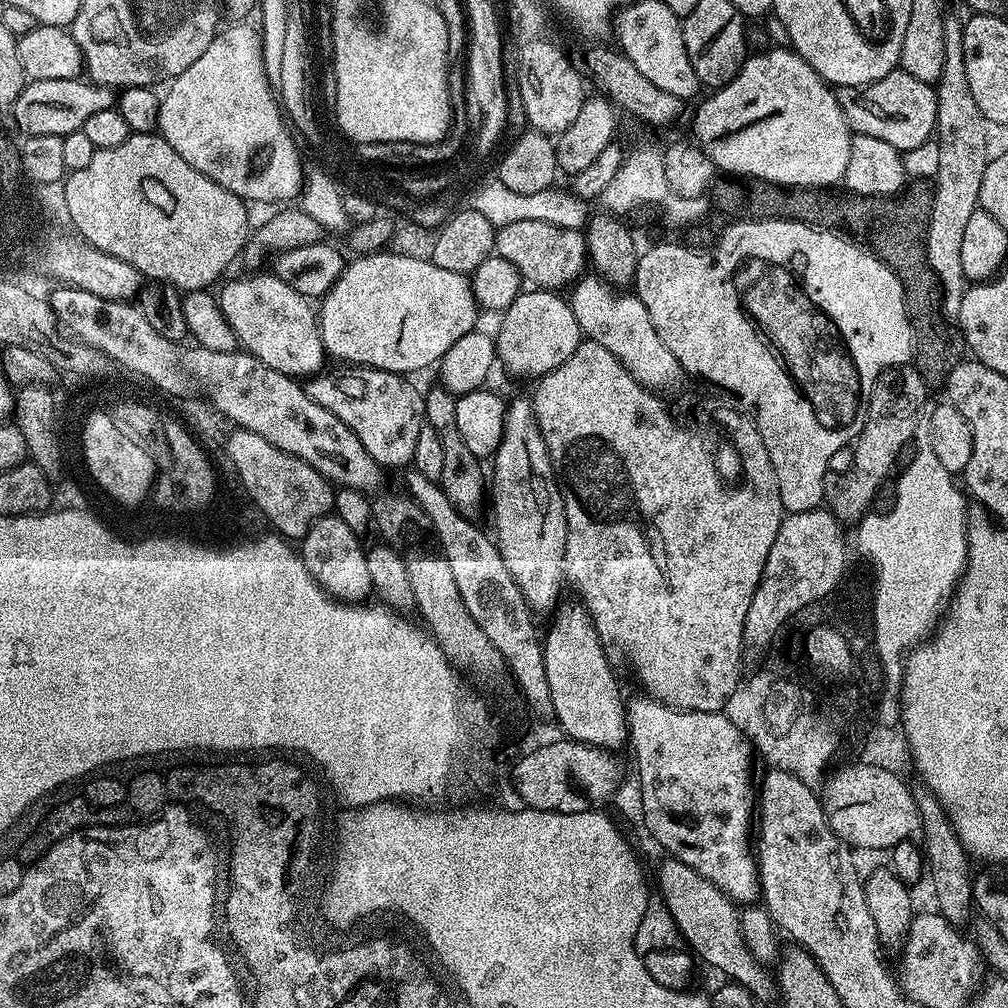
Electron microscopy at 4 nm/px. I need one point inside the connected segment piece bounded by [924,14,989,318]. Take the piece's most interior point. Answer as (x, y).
(960, 132)

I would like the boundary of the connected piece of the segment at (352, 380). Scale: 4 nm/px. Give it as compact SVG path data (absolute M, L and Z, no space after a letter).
M344 366L341 372L329 372L323 370L316 375L307 377L304 389L318 406L326 406L334 418L346 422L354 434L358 434L358 442L366 446L366 454L374 458L374 462L379 464L381 469L397 468L403 470L412 464L414 450L418 447L418 434L426 427L424 418L424 392L416 389L411 384L411 379L405 378L399 372L387 372L381 368L365 368L363 366Z

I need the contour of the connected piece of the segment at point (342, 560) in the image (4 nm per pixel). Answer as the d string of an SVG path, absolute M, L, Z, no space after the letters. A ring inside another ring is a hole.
M327 512L320 516L311 524L307 533L302 537L300 542L300 553L304 564L310 570L311 574L328 592L337 599L346 602L360 602L367 599L373 591L372 579L370 578L369 562L367 551L362 546L361 537L346 524L340 516L334 512Z

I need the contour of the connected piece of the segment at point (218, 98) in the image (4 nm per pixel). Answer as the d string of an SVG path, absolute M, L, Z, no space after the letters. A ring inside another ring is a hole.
M232 22L229 25L229 28L221 27L217 31L202 58L186 66L186 70L182 70L182 74L167 85L168 93L160 96L156 119L158 135L174 146L174 150L178 150L178 154L194 166L194 170L206 174L206 178L218 182L218 186L230 190L246 202L257 200L279 205L282 200L295 201L301 195L306 168L300 165L300 152L288 133L290 128L282 115L281 105L268 84L263 68L263 38L248 22Z

